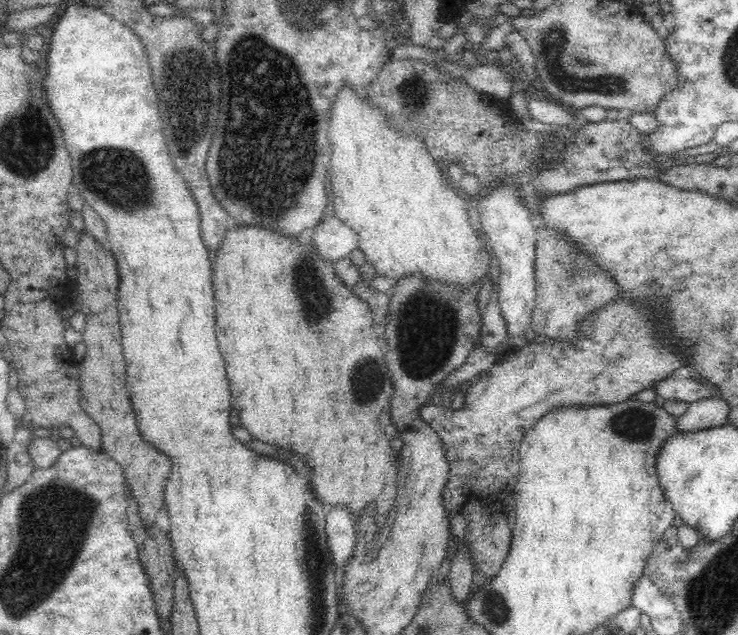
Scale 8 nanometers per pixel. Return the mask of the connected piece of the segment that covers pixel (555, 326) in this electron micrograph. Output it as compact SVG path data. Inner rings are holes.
M544 223L537 224L535 282L536 308L531 328L548 339L573 343L579 337L577 328L590 312L610 304L618 298L618 284L610 282L606 274L586 258L577 246L561 238L554 229L546 229Z

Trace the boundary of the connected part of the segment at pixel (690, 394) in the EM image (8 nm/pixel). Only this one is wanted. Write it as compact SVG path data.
M668 376L665 380L655 383L650 389L654 391L655 396L660 396L664 400L674 399L691 403L712 397L712 394L716 394L714 387L694 378L678 380Z

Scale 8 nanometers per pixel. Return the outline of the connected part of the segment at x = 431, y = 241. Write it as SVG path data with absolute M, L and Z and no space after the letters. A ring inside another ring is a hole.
M342 87L336 96L336 102L332 106L332 118L330 118L330 144L332 144L332 164L330 164L330 184L332 184L332 194L334 196L333 206L331 211L338 217L338 220L350 227L358 238L358 249L364 253L366 262L375 269L375 274L386 279L400 280L404 276L410 274L422 274L424 278L428 278L430 282L450 282L456 286L468 286L474 282L482 283L482 278L490 276L489 263L490 251L486 247L486 243L479 239L479 236L472 230L472 226L468 222L467 206L468 200L456 189L455 185L449 182L445 175L445 167L442 164L436 163L422 137L418 135L400 136L400 131L390 127L386 113L382 113L382 109L378 107L370 107L368 100L358 98L358 95L350 89L350 87Z

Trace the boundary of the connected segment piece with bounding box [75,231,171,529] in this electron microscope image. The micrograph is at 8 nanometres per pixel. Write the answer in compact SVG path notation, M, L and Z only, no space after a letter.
M83 231L76 246L78 291L81 313L86 317L82 331L86 346L84 359L78 366L79 402L102 433L102 446L108 457L122 468L126 486L138 503L138 514L146 529L156 524L157 514L165 507L165 488L171 473L170 459L152 449L138 433L136 417L126 390L125 358L122 352L117 291L119 286L117 262L108 248L103 248L89 233Z

